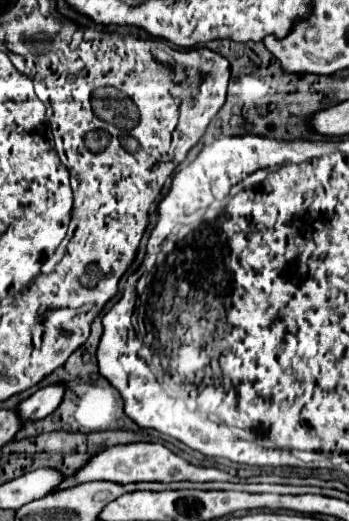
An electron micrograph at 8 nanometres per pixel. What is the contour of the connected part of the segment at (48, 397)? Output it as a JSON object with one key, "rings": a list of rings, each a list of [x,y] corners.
{"rings":[[[54,383],[54,385],[46,385],[42,389],[38,389],[34,395],[30,395],[26,401],[22,401],[18,405],[18,413],[26,419],[26,421],[38,421],[44,419],[46,415],[50,415],[60,403],[62,397],[66,393],[64,383]]]}

